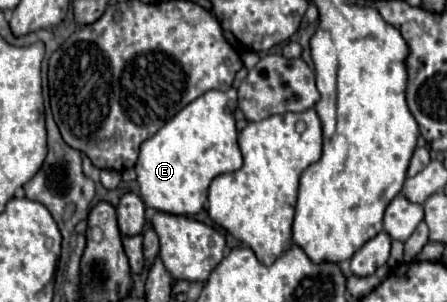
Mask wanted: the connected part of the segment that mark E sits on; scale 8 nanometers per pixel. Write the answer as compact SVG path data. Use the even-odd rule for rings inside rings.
M208 90L194 102L184 106L170 122L166 122L152 138L142 142L136 162L140 196L146 206L168 214L194 216L202 210L210 182L242 166L238 148L239 131L234 113L237 90Z

